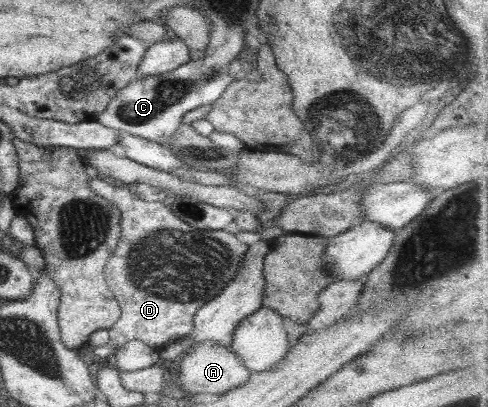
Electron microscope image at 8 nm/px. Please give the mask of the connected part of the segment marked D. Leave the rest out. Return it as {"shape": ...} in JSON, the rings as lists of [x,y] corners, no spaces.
{"shape":[[[103,178],[89,179],[89,188],[115,205],[119,211],[119,240],[112,256],[103,266],[107,288],[120,308],[119,318],[108,329],[108,345],[118,348],[125,342],[141,340],[145,346],[155,348],[186,336],[193,329],[193,317],[197,308],[213,300],[213,296],[217,296],[221,288],[229,284],[229,280],[233,280],[247,245],[237,241],[233,234],[223,230],[198,229],[189,226],[185,221],[179,220],[166,203],[141,200],[126,187],[118,184],[109,185],[103,181]]]}

